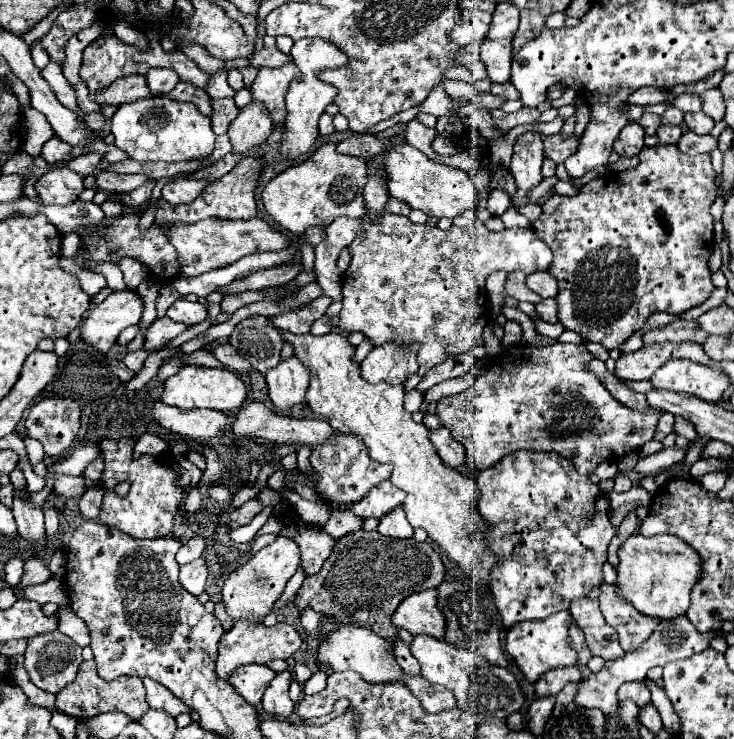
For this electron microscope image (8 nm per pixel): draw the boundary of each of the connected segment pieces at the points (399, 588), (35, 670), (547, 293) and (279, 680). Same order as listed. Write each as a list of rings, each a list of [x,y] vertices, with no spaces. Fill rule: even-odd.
[[[357,530],[335,540],[333,552],[325,560],[323,568],[305,578],[295,604],[297,608],[311,604],[317,612],[331,612],[331,616],[339,616],[345,624],[363,624],[385,640],[391,640],[397,636],[391,624],[395,608],[409,594],[439,586],[443,578],[445,566],[429,542],[419,544],[413,538],[401,540],[381,536],[377,530]]]
[[[53,630],[47,634],[35,634],[29,638],[29,644],[25,650],[25,668],[29,672],[31,682],[45,692],[57,694],[65,684],[71,684],[75,680],[75,674],[81,662],[83,662],[81,646],[75,644],[69,636],[61,634],[59,630]]]
[[[535,272],[527,276],[527,286],[537,292],[541,298],[557,298],[559,294],[559,284],[557,278],[551,272]]]
[[[277,672],[275,680],[269,684],[261,700],[263,710],[269,712],[275,720],[289,720],[293,714],[295,702],[289,698],[289,680],[291,672]]]

